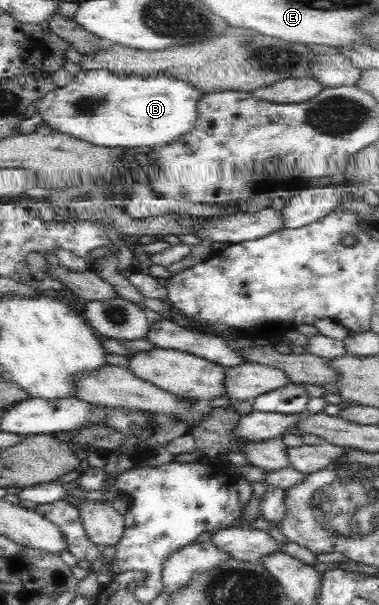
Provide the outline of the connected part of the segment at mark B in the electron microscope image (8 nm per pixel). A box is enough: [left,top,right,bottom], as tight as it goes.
[36,69,206,148]

